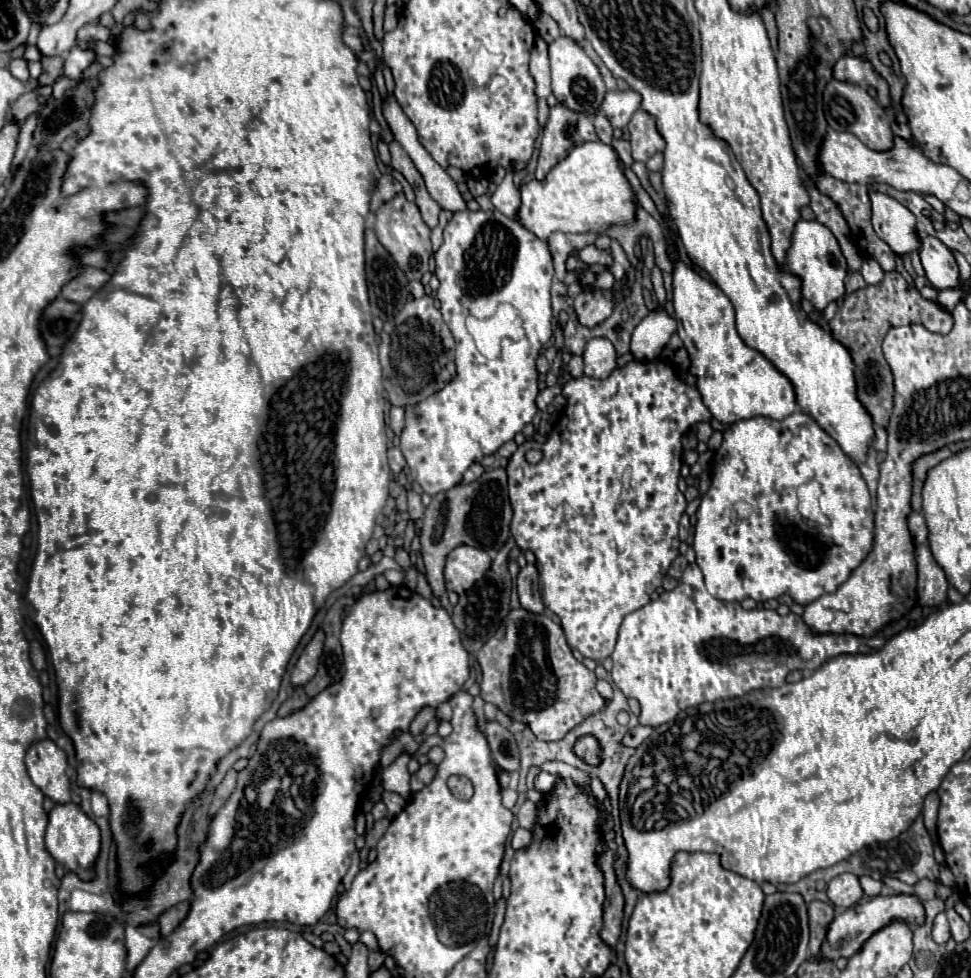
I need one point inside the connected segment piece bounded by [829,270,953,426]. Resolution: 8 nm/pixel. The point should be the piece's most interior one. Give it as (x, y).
(865, 316)

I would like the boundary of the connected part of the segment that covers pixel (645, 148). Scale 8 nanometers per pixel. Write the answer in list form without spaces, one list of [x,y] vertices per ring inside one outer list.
[[[637,110],[629,122],[633,160],[647,162],[655,152],[665,148],[665,140],[657,130],[655,118],[645,110]]]

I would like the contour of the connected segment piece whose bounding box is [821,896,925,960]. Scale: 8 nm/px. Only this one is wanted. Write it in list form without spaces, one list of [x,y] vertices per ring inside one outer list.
[[[877,896],[871,902],[859,906],[859,908],[847,908],[845,912],[837,914],[827,930],[827,942],[823,944],[823,960],[837,960],[841,956],[851,958],[855,952],[861,950],[863,942],[879,928],[883,928],[887,922],[893,920],[905,920],[911,926],[923,922],[923,904],[915,896]]]

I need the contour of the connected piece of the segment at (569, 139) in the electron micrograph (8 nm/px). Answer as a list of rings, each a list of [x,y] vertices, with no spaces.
[[[557,104],[549,112],[549,120],[543,128],[541,152],[537,162],[537,180],[543,180],[547,172],[561,162],[575,146],[597,140],[593,122],[585,114],[575,114],[563,104]]]

